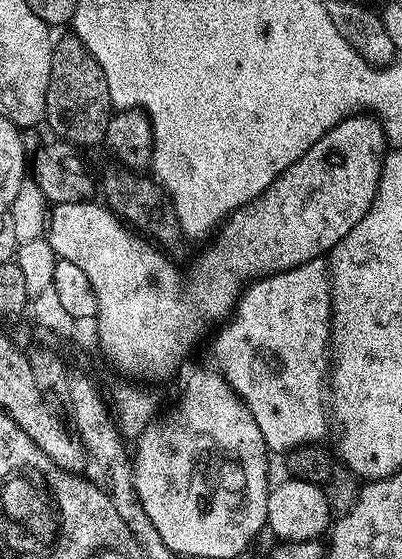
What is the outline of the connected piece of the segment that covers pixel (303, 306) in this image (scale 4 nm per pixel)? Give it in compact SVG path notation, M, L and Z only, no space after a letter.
M303 263L301 267L249 282L234 314L219 331L216 339L219 370L250 409L269 452L289 453L297 447L319 444L319 439L330 431L326 414L330 276L325 264Z

